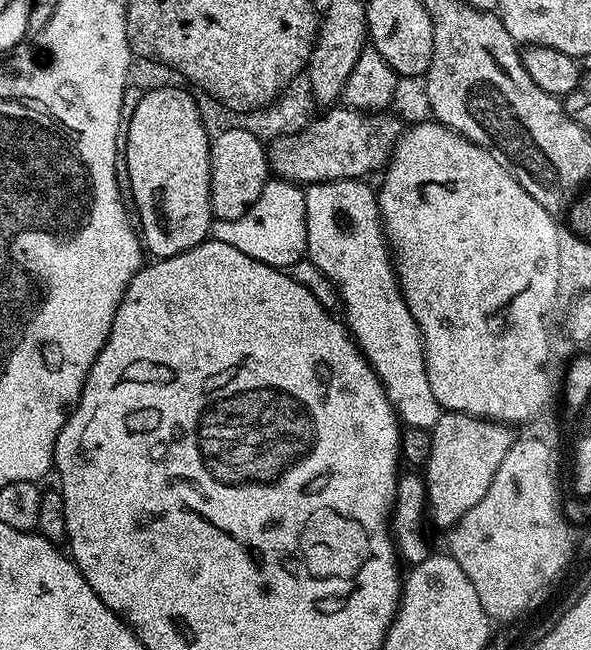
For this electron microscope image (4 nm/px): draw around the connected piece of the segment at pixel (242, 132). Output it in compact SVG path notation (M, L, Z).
M235 128L234 130L217 131L210 140L210 206L213 217L217 220L233 220L242 218L268 185L270 169L268 166L268 149L265 141L255 136L252 128Z

